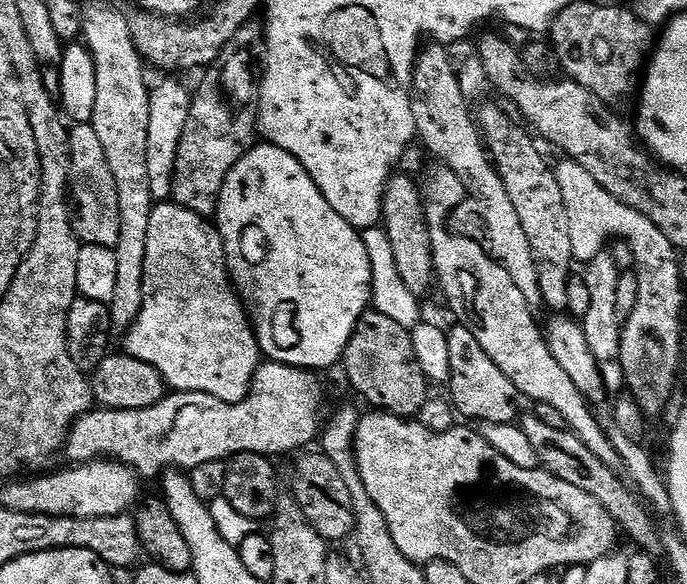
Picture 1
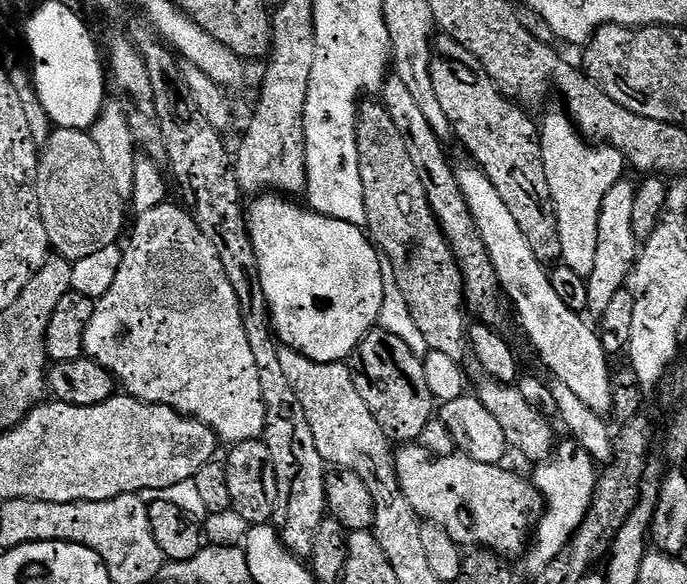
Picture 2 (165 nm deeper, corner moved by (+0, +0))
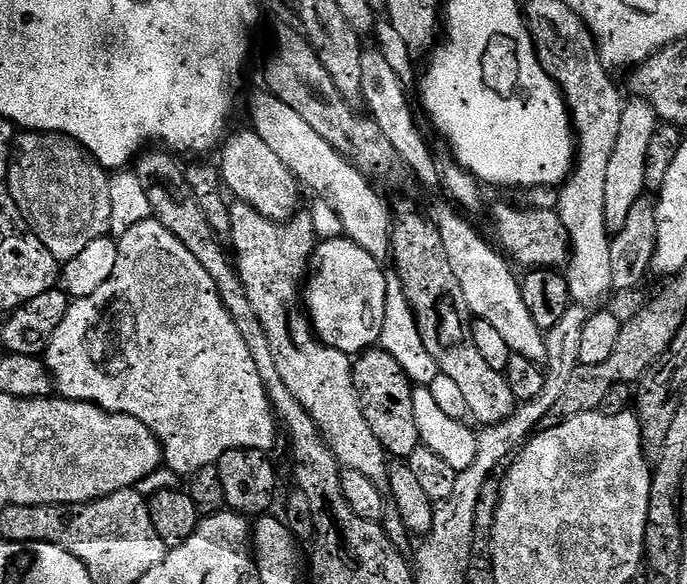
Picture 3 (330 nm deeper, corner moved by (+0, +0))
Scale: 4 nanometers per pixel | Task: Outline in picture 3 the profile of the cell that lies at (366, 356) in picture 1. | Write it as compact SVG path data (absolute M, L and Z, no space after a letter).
M373 346L355 357L352 377L366 422L370 422L370 430L374 430L374 438L382 442L384 451L392 458L406 458L414 454L414 450L421 447L418 422L414 416L414 385L397 359L383 348Z

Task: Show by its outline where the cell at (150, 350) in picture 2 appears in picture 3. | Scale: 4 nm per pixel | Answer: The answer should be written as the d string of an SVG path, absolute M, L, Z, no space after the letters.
M155 218L143 220L138 226L126 230L126 234L118 237L116 249L118 262L114 266L114 274L110 274L110 278L102 282L102 286L98 286L94 294L81 300L73 299L69 303L66 318L62 318L58 330L54 330L54 338L50 338L48 351L42 357L54 377L59 395L65 400L81 400L107 412L117 412L126 414L130 418L138 418L138 422L146 425L160 439L166 468L176 472L180 478L191 477L204 467L217 464L222 454L230 450L239 448L256 448L260 452L272 450L276 444L276 420L272 417L268 388L260 377L260 368L252 357L252 348L248 345L247 338L240 333L235 318L228 313L228 308L220 297L221 285L208 273L206 266L202 266L202 262L198 262L198 258L194 258L194 254L190 254L190 250L186 250L186 246L182 246L182 242L174 238L174 234L170 234L170 230L166 230L166 226L162 226L162 222L158 222Z

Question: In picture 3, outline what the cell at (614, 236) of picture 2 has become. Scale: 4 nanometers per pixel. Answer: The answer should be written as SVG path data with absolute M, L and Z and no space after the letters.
M643 102L628 104L618 126L618 142L614 142L614 154L610 154L610 166L606 170L606 198L604 199L604 225L609 233L617 234L626 225L626 218L634 204L646 192L646 150L650 150L650 138L658 127L656 111Z

